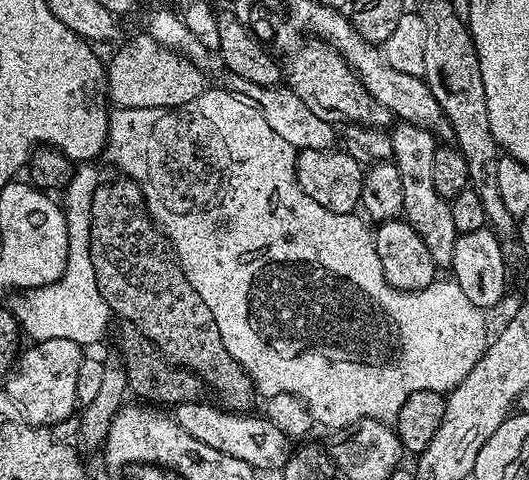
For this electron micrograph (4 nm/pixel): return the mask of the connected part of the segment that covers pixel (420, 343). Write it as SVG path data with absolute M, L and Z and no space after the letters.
M225 86L206 87L203 94L178 108L117 106L109 113L107 157L121 171L118 173L133 180L143 190L145 207L153 217L153 223L172 244L187 282L191 282L191 286L195 286L195 294L207 302L207 310L211 310L211 318L215 318L215 326L219 326L227 354L231 354L231 358L235 358L235 362L239 362L243 371L252 378L254 389L260 395L262 392L265 398L279 394L299 397L314 421L325 428L344 430L361 420L396 421L403 402L407 402L411 394L419 390L448 394L455 386L459 386L459 382L463 382L463 378L467 378L467 374L471 374L471 366L479 362L487 347L486 313L473 305L471 298L459 290L456 280L452 278L438 278L425 288L418 288L416 292L392 288L387 278L383 278L383 266L375 250L373 232L368 228L370 225L353 212L332 212L319 206L315 198L307 198L307 194L303 194L297 185L297 154L298 149L293 148L291 142L283 142L283 138L271 130L267 118L263 118L255 106L243 102Z

